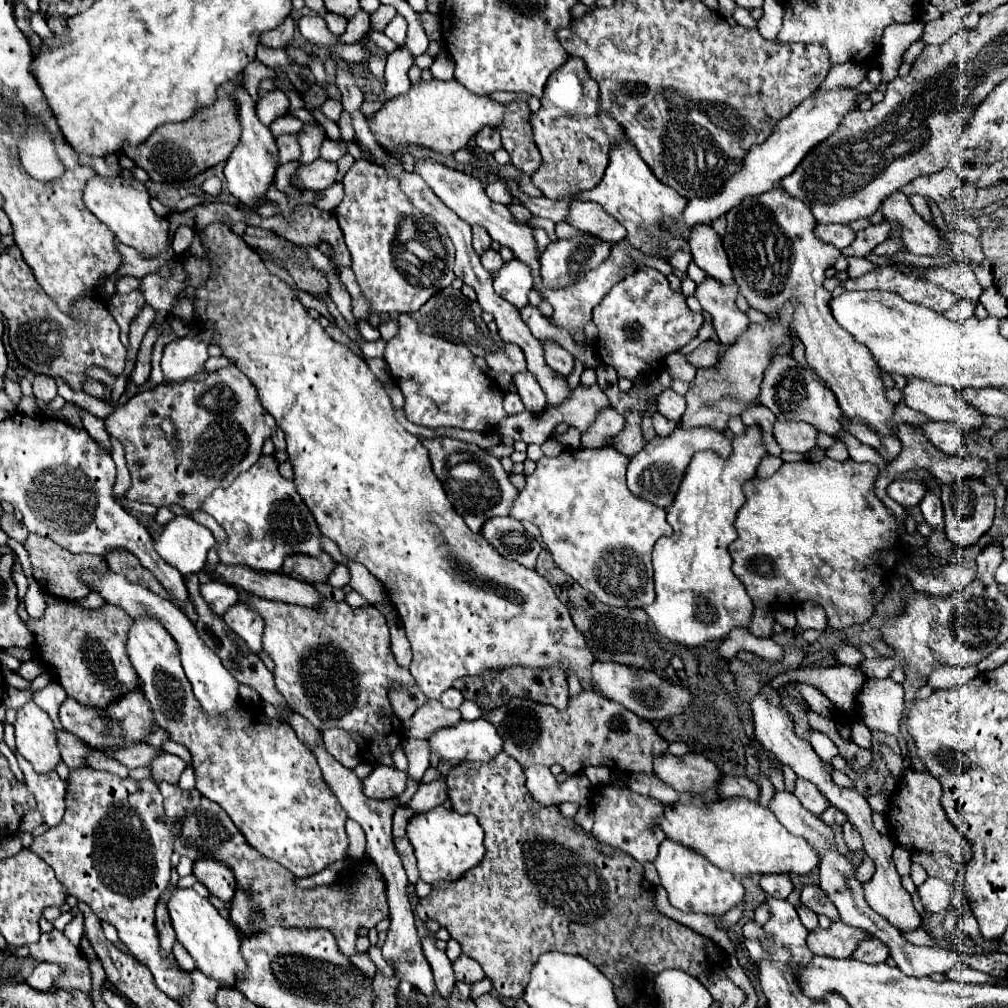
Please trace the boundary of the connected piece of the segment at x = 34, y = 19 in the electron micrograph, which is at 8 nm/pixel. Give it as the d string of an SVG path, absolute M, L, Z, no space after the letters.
M31 12L30 26L41 39L51 38L53 36L46 19L38 13Z

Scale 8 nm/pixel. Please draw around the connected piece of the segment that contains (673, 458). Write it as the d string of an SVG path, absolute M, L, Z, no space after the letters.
M677 428L671 436L665 436L665 438L655 436L651 442L647 442L647 446L637 456L633 456L633 460L627 466L629 490L635 496L641 496L643 500L653 502L655 506L669 508L677 496L677 490L681 486L681 480L687 472L687 466L693 454L701 450L711 450L721 458L729 458L729 454L733 452L731 438L725 432L717 432L713 428Z

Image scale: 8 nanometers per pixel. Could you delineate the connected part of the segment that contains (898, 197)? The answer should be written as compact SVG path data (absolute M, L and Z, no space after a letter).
M903 192L889 194L881 204L881 214L887 222L899 224L901 238L905 240L907 252L919 256L939 256L939 236L931 224L927 224L909 204Z

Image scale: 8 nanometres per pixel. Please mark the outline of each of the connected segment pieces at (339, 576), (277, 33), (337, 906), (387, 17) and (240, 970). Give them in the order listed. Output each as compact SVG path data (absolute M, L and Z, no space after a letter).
M339 564L333 570L333 576L329 576L329 584L335 586L335 588L343 588L345 584L349 584L349 570L347 570L345 564Z
M287 16L277 28L263 32L259 38L259 44L269 46L269 48L285 48L293 38L293 30L295 30L295 22Z
M159 784L159 790L165 798L163 806L165 806L165 824L169 828L169 832L173 834L173 850L179 856L187 856L191 860L201 860L201 858L213 858L221 864L225 864L227 868L231 868L233 876L235 876L235 898L231 902L231 924L243 934L243 936L255 936L261 932L267 932L267 928L273 926L283 926L283 928L327 928L329 932L335 934L339 950L348 958L358 954L356 950L357 930L359 928L373 928L379 920L389 916L389 904L385 906L385 880L379 872L379 868L371 862L367 862L361 872L355 872L353 880L349 882L335 882L329 886L315 886L311 890L303 890L299 886L295 886L295 876L277 866L277 862L273 860L265 860L257 850L249 848L249 844L245 842L243 834L237 830L237 826L229 820L229 816L225 814L225 810L219 804L213 804L211 800L207 800L205 796L201 796L201 792L197 788L193 790L181 790L175 784Z
M381 4L381 6L377 8L377 12L371 14L371 30L375 30L375 32L383 32L385 26L393 20L395 14L397 14L397 12L395 12L393 6L385 6L385 4Z
M175 888L171 898L167 900L167 908L169 908L169 916L173 920L177 940L193 956L195 968L199 972L203 972L207 978L217 980L221 986L235 988L247 972L247 962L239 950L241 938L239 938L237 930L229 924L229 920L225 920L211 906L211 902L207 898L201 898L193 888L187 888L187 890Z

